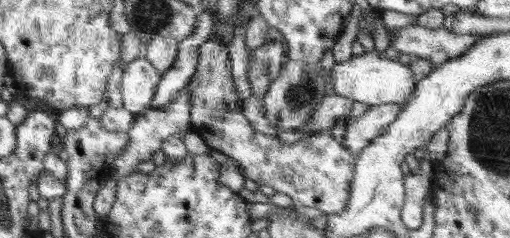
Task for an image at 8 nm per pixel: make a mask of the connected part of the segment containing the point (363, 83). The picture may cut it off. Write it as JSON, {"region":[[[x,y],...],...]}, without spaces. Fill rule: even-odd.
{"region":[[[376,50],[366,51],[362,55],[353,56],[348,61],[336,63],[332,80],[336,95],[366,103],[368,107],[409,102],[418,81],[409,65],[400,63],[394,56],[389,57],[388,54],[379,53]]]}

